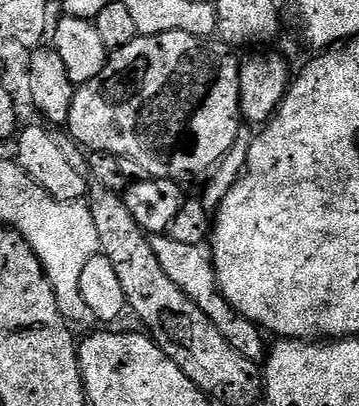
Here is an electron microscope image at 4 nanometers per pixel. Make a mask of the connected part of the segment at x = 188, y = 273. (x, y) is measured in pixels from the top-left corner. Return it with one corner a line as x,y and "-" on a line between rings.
168,233
152,236
149,244
151,249
155,249
155,257
159,257
159,265
163,265
163,273
167,273
167,277
171,277
171,281
175,281
175,285
179,285
179,289
183,289
183,293
187,293
187,297
191,297
191,301
195,301
195,305
199,305
199,309
203,309
203,313
207,313
207,317
211,317
211,325
215,325
215,329
219,329
219,333
223,333
227,345
231,345
231,349
243,353
243,357
247,357
247,361
258,365
264,364
267,358
267,343
265,347
264,339
266,336
256,323
244,319
221,291
212,246
204,243
187,245
175,241

